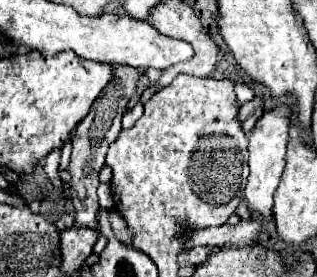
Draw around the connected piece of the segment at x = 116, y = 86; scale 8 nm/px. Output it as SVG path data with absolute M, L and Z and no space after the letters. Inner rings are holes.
M110 64L110 66L112 66L110 84L100 92L100 96L92 104L90 112L86 114L86 118L82 118L76 126L76 136L72 140L72 160L68 166L68 172L72 176L70 198L72 198L74 208L76 208L76 226L92 228L96 232L98 232L98 212L100 212L98 196L96 196L96 188L100 184L98 172L104 166L108 146L120 134L120 120L122 120L124 112L128 108L128 102L130 102L132 94L136 92L136 86L140 80L140 68L124 66L124 64Z

